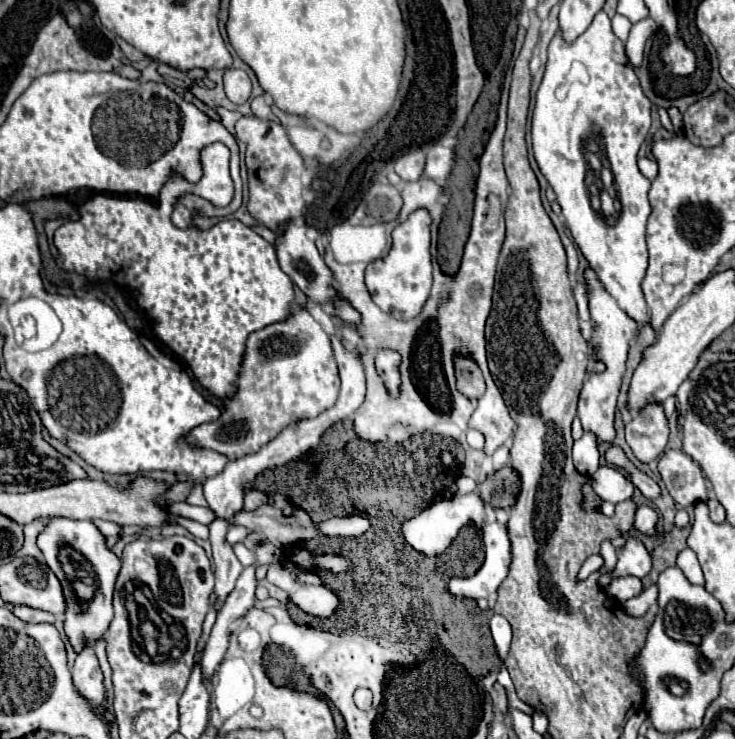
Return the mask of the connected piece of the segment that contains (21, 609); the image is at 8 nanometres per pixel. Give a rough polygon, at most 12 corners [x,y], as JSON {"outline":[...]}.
{"outline":[[16,605],[14,615],[26,623],[54,623],[52,613]]}

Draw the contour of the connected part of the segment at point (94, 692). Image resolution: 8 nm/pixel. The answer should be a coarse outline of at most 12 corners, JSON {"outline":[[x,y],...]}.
{"outline":[[94,645],[78,653],[72,677],[92,709],[104,697]]}

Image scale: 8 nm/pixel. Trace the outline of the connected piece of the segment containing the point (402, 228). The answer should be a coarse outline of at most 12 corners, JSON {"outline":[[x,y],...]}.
{"outline":[[430,211],[392,231],[366,267],[372,301],[390,317],[420,315],[432,287]]}

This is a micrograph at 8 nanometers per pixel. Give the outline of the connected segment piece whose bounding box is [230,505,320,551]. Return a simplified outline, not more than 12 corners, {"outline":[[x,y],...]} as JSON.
{"outline":[[262,505],[230,523],[262,533],[282,551],[320,537],[300,507],[292,515]]}

